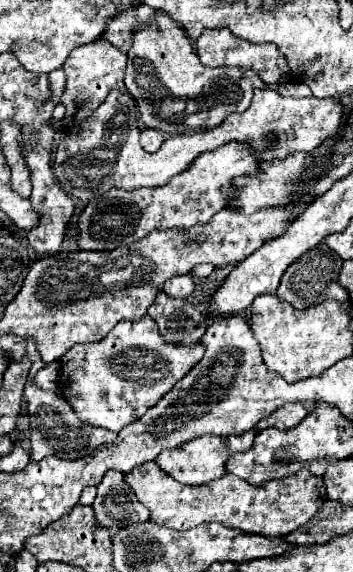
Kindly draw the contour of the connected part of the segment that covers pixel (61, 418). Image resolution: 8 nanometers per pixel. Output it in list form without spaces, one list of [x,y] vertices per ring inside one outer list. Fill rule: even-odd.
[[[32,380],[26,384],[24,398],[28,402],[28,416],[30,416],[32,460],[42,460],[46,456],[58,456],[58,458],[76,460],[76,458],[82,458],[82,456],[92,454],[92,450],[96,450],[102,444],[114,442],[116,436],[118,436],[116,432],[82,424],[80,420],[76,420],[76,414],[74,414],[72,406],[64,398],[54,396],[54,392],[38,390],[32,384]]]

